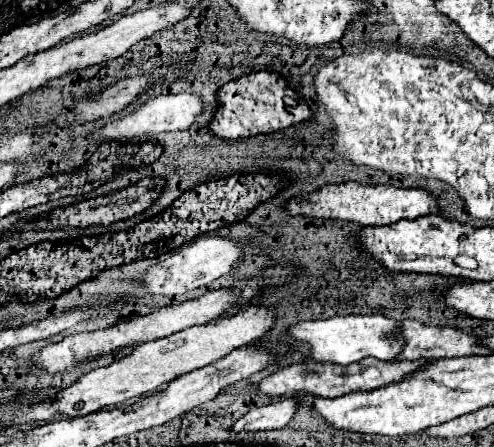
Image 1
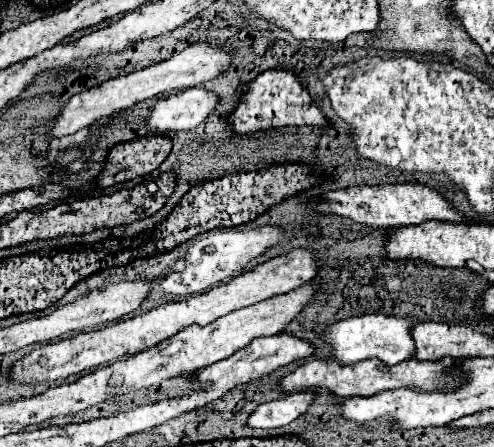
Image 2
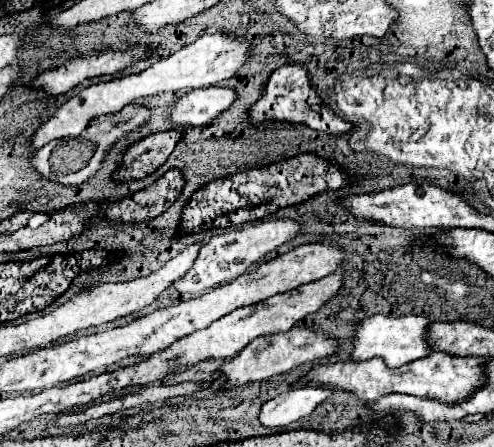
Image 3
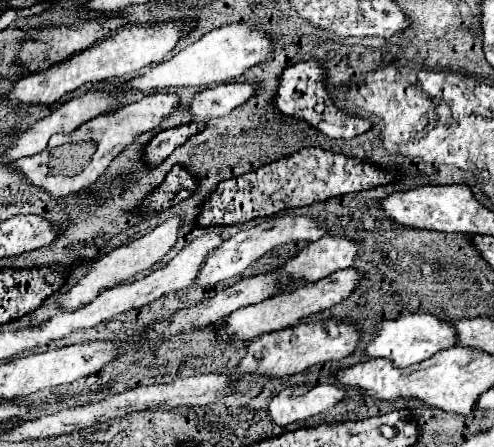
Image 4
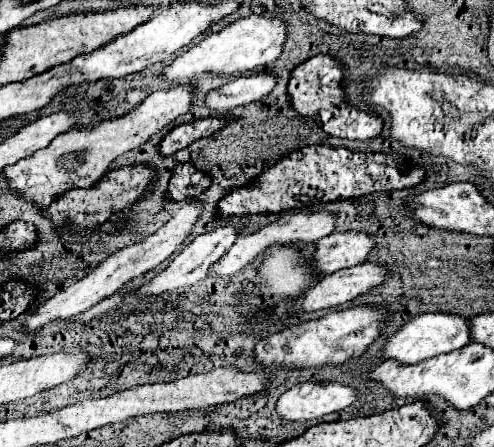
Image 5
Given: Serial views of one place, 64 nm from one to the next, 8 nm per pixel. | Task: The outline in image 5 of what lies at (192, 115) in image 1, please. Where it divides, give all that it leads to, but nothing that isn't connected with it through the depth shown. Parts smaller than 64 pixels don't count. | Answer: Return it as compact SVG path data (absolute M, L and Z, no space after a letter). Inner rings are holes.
M258 72L252 76L238 76L224 84L220 90L214 90L206 96L206 106L216 110L218 116L224 116L228 110L236 106L244 106L256 102L276 86L276 76L272 72Z

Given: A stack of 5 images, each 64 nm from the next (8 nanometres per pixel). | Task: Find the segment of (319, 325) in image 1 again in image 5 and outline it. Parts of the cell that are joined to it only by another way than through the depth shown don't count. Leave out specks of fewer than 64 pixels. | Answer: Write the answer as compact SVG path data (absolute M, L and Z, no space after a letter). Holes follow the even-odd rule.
M420 314L420 316L414 316L408 324L404 324L402 330L392 334L392 338L382 348L382 352L386 358L394 358L402 364L418 364L426 358L460 350L468 342L472 342L472 338L470 338L470 328L466 318L456 314Z

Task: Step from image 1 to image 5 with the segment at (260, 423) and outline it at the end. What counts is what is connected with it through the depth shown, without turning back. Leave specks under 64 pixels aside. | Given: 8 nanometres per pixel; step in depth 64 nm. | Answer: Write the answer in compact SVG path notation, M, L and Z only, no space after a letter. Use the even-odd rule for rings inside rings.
M336 382L322 384L296 384L280 396L276 410L286 420L314 420L332 412L340 412L360 400L356 388Z

